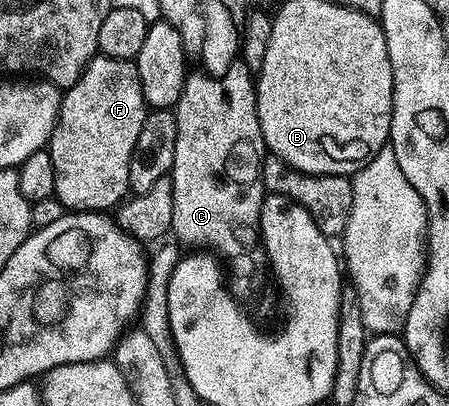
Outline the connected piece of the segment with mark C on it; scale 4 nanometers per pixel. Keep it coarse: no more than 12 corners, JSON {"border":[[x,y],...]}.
{"border":[[249,66],[187,75],[172,232],[260,244],[268,155]]}

